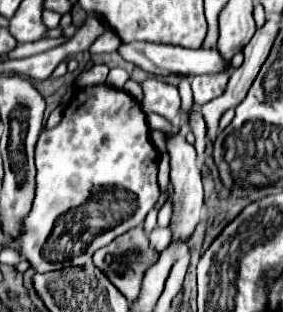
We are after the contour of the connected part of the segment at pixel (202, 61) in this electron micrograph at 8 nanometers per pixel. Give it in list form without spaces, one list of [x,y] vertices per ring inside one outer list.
[[[122,43],[118,53],[134,63],[136,67],[154,73],[154,75],[180,75],[180,77],[190,77],[190,75],[204,75],[204,73],[222,73],[230,69],[230,63],[220,55],[216,47],[212,49],[184,49],[176,45],[160,45],[160,43]]]

